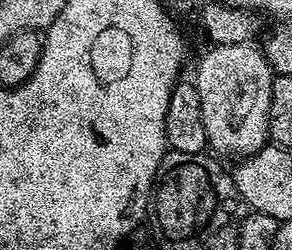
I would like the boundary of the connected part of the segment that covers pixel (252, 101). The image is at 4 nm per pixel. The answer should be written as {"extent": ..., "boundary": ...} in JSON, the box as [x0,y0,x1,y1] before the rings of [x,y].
{"extent":[195,44,275,157],"boundary":[[[215,44],[197,64],[195,83],[203,110],[205,143],[218,157],[253,156],[270,143],[269,111],[275,75],[260,47],[248,44]]]}

